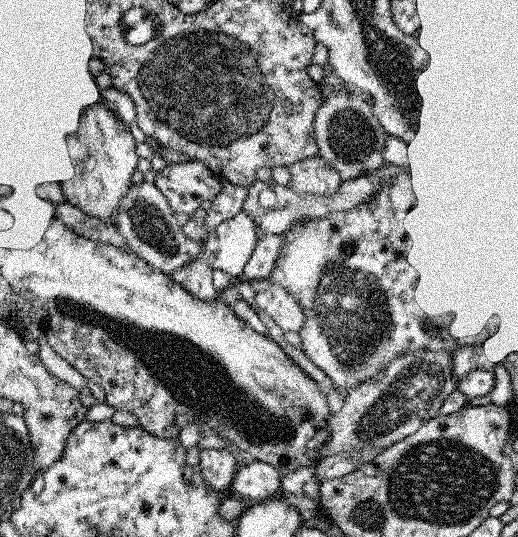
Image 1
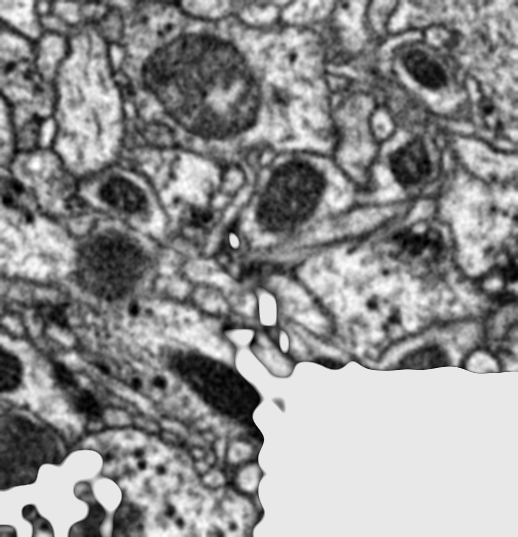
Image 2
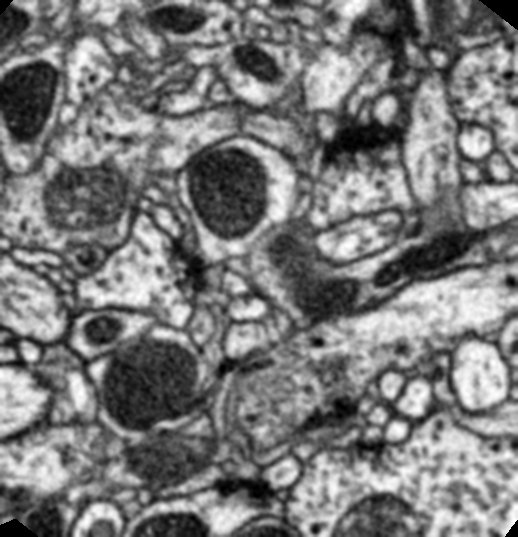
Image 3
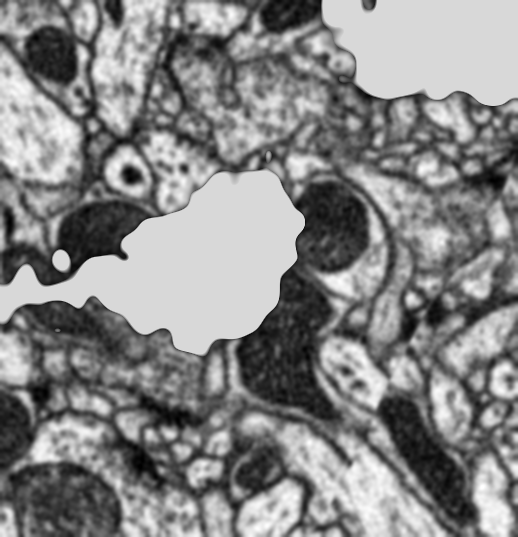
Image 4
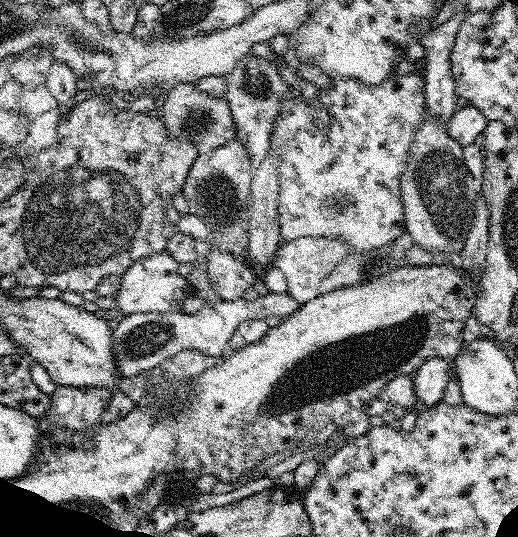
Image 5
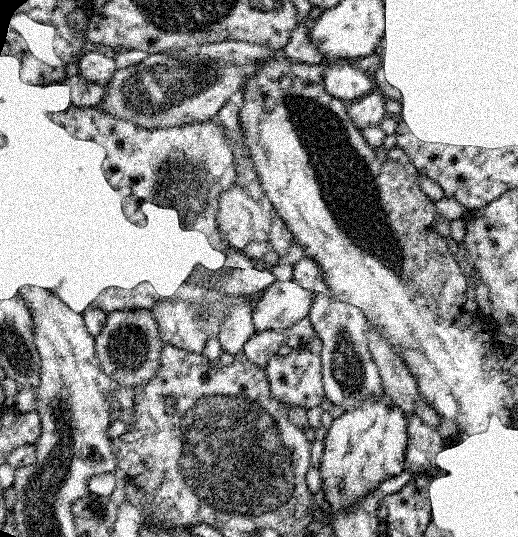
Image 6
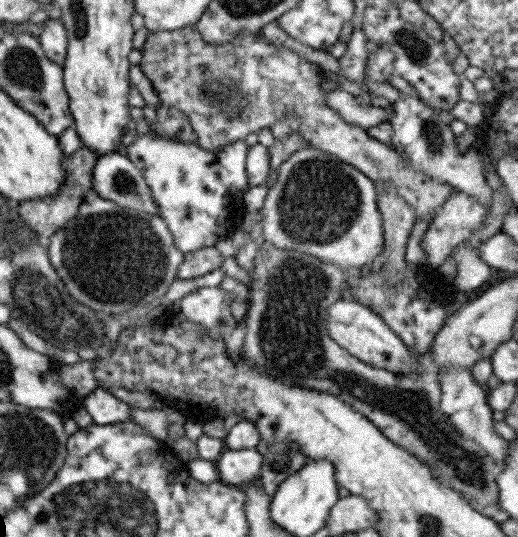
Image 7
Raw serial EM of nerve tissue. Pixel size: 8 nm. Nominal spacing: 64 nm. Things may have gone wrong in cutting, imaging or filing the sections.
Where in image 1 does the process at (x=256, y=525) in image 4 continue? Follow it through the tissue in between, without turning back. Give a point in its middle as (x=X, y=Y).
(x=264, y=533)

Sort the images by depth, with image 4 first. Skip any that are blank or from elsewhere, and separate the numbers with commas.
4, 7, 3, 2, 5, 6, 1

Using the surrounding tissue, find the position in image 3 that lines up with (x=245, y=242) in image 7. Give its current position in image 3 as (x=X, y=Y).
(x=219, y=269)

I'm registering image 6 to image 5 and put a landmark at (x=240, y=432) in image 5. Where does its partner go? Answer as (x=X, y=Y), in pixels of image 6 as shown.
(x=411, y=274)

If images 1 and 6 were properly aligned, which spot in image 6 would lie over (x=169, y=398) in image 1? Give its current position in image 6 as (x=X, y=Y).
(x=385, y=190)

